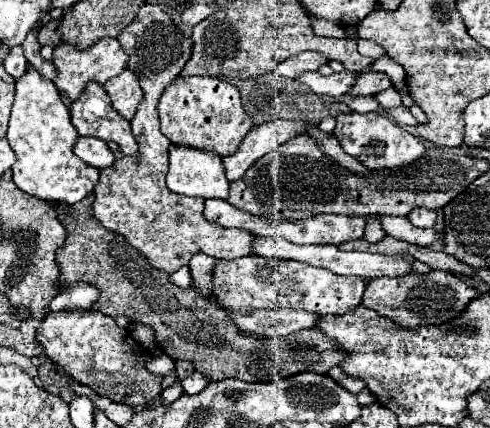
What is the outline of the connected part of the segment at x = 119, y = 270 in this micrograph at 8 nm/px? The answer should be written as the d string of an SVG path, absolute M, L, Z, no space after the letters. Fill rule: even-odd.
M93 194L89 198L85 198L85 202L77 202L77 206L65 206L63 202L51 202L51 204L57 212L59 222L67 230L65 246L61 250L57 250L57 262L61 268L61 284L67 286L69 282L79 282L79 280L93 282L101 292L99 302L97 302L97 306L93 306L93 310L101 310L103 314L113 316L113 318L127 316L127 318L131 318L131 322L139 320L139 322L151 326L157 332L159 346L173 360L191 360L195 364L195 370L203 372L211 382L223 380L223 378L239 378L245 382L265 382L265 380L283 378L283 376L287 378L297 372L327 374L333 366L337 366L341 362L341 352L337 350L337 344L329 336L321 334L315 328L293 332L285 338L253 336L253 334L239 330L219 306L215 306L209 298L201 298L193 288L177 290L177 286L173 286L167 280L169 276L161 274L159 270L149 266L145 262L145 258L141 254L137 254L137 250L133 250L133 246L129 246L129 242L125 242L125 238L121 238L119 234L113 234L101 226L101 222L91 212Z

